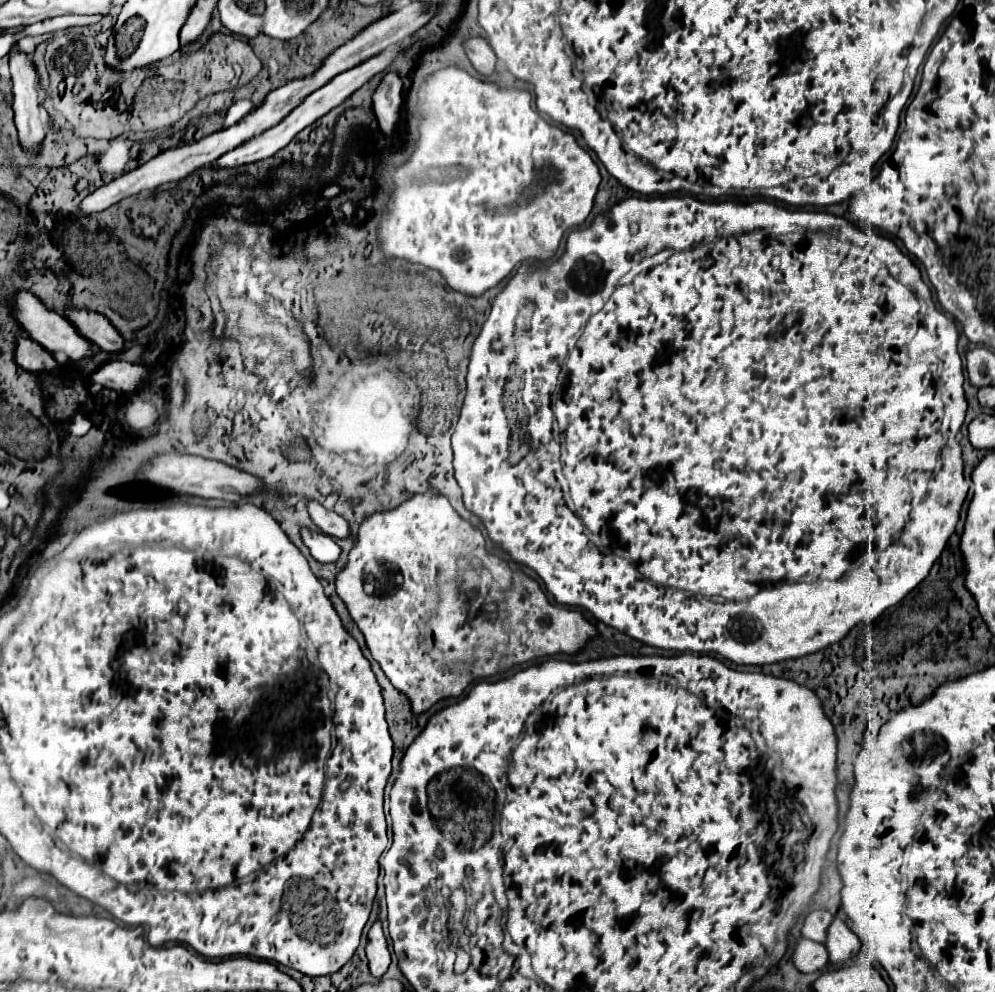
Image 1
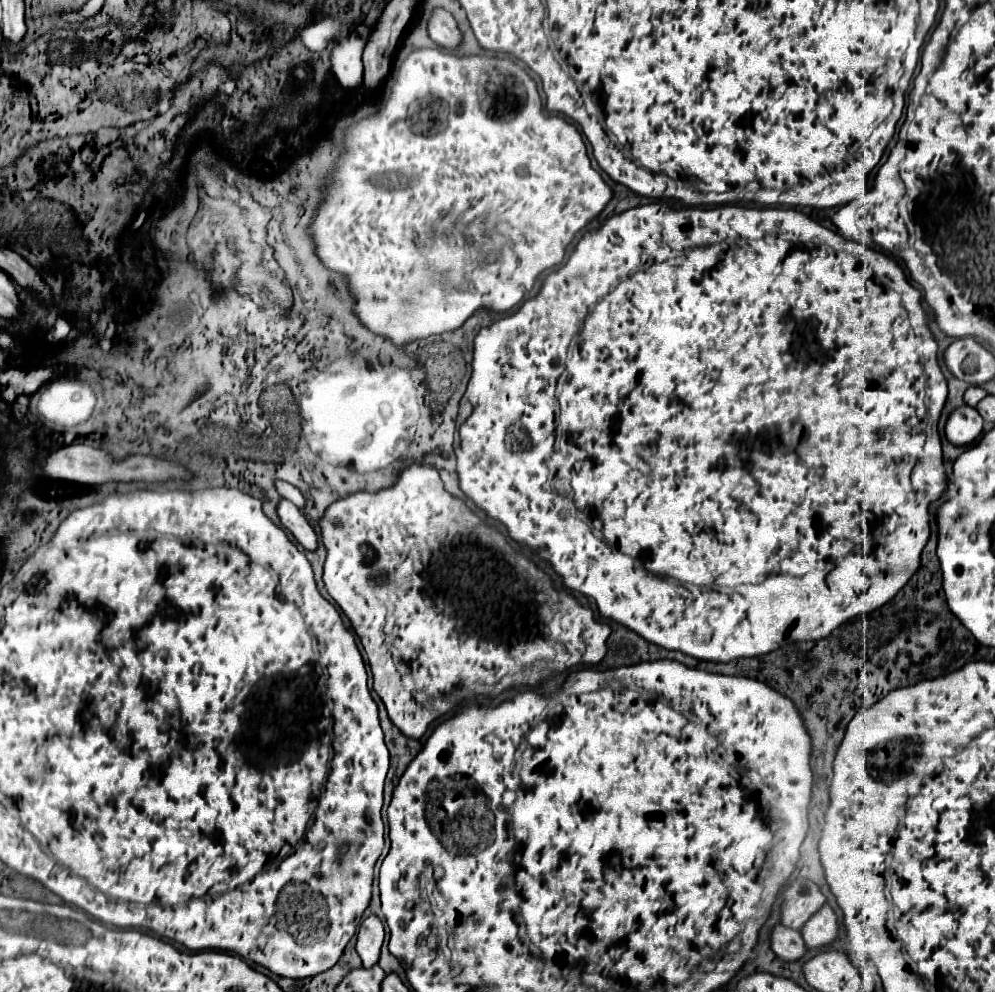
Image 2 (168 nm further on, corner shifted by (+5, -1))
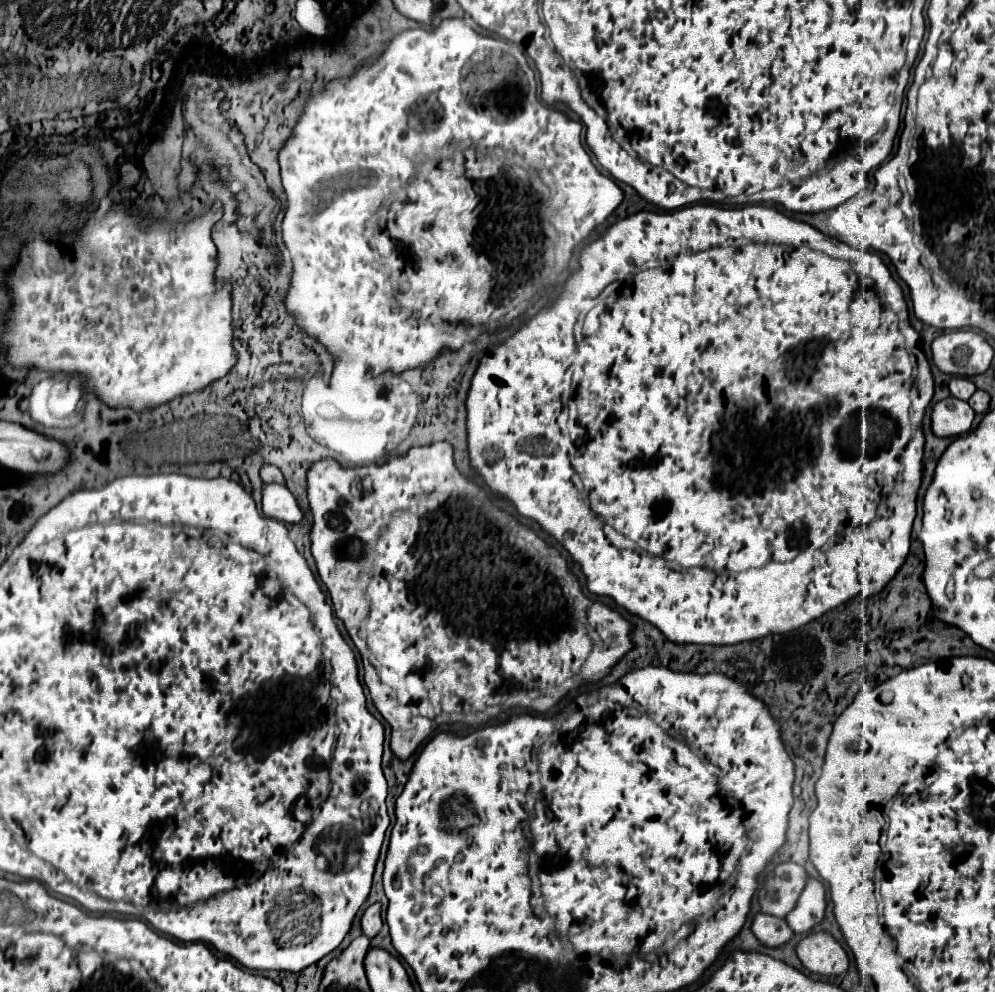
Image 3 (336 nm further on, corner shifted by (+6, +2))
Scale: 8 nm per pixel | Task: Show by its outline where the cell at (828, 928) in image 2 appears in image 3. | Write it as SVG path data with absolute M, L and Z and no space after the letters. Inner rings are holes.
M811 878L807 882L807 890L803 890L799 896L795 912L791 912L791 916L787 916L785 920L795 934L805 934L825 918L825 908L825 888L819 880Z

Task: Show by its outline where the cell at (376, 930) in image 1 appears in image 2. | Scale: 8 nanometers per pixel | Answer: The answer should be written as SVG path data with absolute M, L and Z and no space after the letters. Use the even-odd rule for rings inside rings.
M370 915L368 919L362 921L356 941L356 951L364 967L372 967L374 963L378 963L382 941L384 941L384 925L376 915Z

